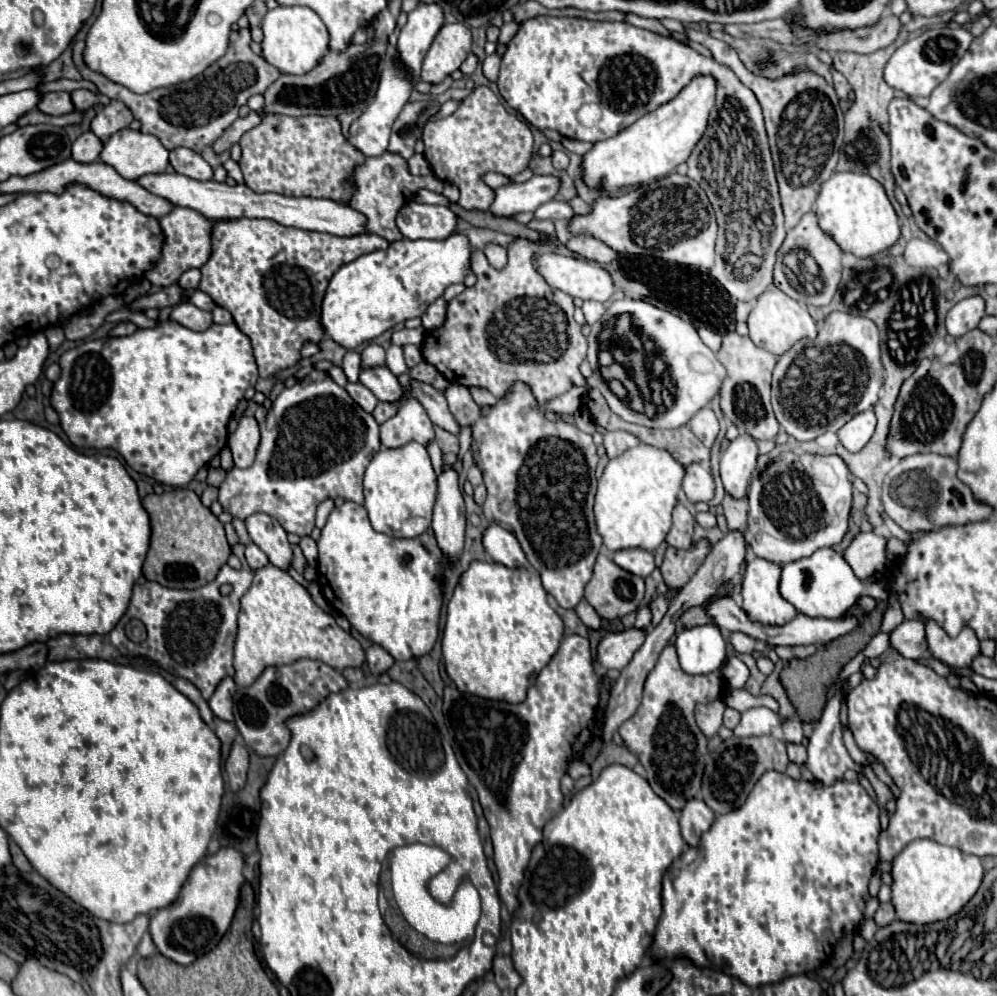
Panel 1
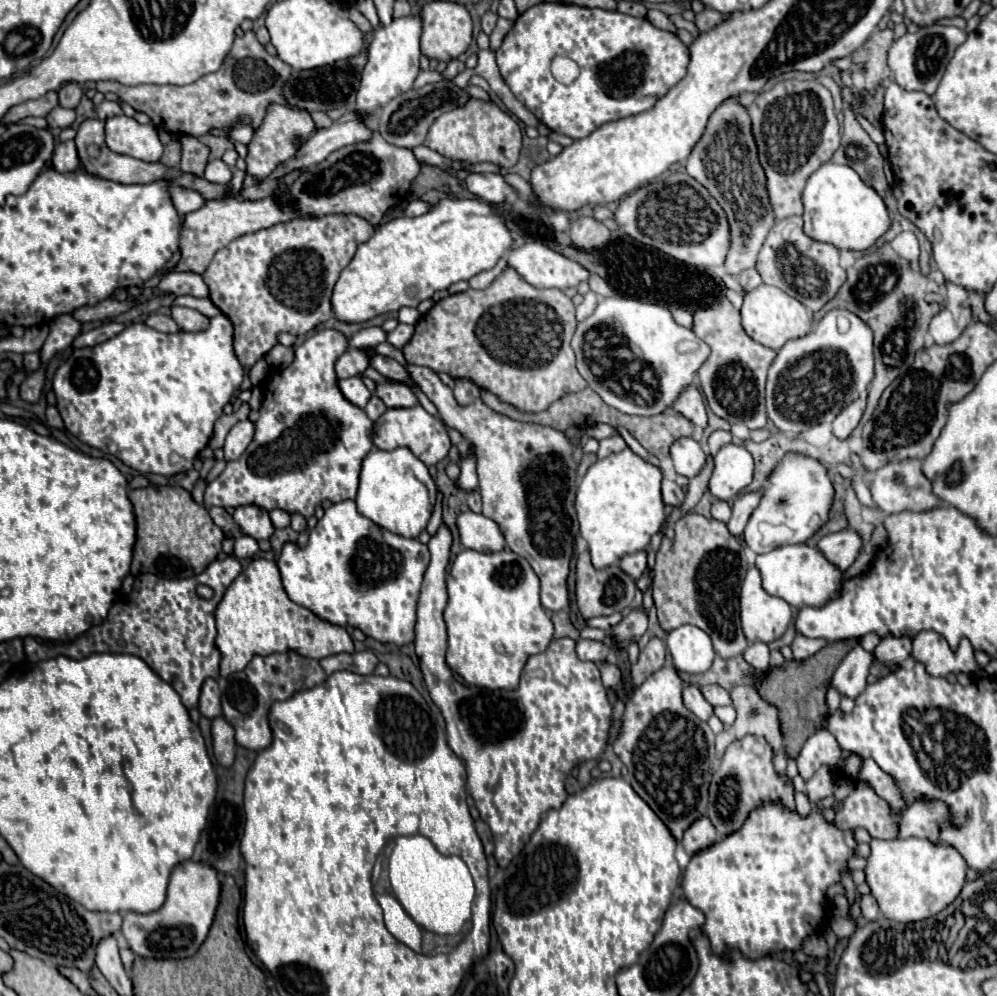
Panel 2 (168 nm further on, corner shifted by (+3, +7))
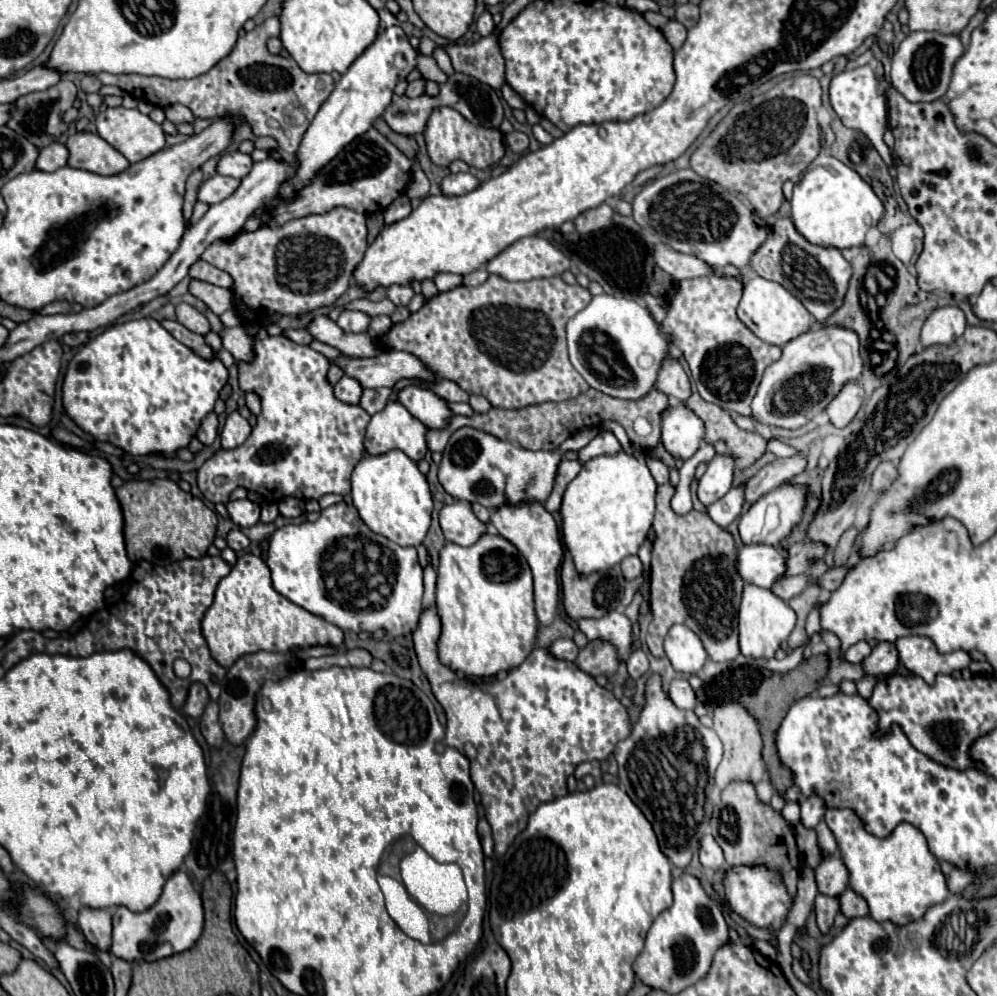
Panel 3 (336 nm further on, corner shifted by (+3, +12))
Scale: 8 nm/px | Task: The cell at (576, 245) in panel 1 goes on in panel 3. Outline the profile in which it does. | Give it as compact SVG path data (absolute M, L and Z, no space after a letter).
M602 203L600 209L598 207L596 209L588 209L582 215L578 215L574 225L576 225L578 233L582 233L582 235L594 233L594 231L600 231L600 229L608 227L610 221L612 221L612 215L614 215L614 209L608 203Z

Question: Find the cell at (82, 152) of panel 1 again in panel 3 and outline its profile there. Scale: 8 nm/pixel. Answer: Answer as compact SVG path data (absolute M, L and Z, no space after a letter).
M52 143L52 145L48 145L48 147L44 147L44 149L38 151L36 169L52 173L52 171L64 167L66 161L68 161L68 151L66 151L66 147L64 147L62 143Z

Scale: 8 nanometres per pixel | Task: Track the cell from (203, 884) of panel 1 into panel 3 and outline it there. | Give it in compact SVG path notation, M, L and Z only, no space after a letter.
M176 871L166 881L160 899L150 909L134 913L126 907L118 907L112 917L114 919L112 919L110 955L120 957L124 961L138 961L138 959L156 961L194 947L194 943L202 935L204 909L200 893L194 889L188 873Z

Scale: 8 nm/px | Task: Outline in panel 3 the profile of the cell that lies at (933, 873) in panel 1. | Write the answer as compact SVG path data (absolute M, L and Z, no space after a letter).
M828 809L824 819L838 843L842 863L848 869L850 887L866 899L870 917L878 923L892 921L896 925L906 925L920 919L930 905L942 903L948 897L946 877L942 875L938 861L928 851L924 835L910 823L900 823L892 835L880 839L870 835L858 815L850 809Z

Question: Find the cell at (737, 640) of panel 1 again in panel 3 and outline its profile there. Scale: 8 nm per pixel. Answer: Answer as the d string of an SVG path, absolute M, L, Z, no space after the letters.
M658 485L656 493L656 513L654 513L654 531L656 539L652 543L652 571L650 571L650 609L652 609L652 623L646 633L646 643L652 655L664 657L662 641L668 633L668 629L676 623L688 625L704 643L704 649L712 661L724 663L732 661L740 655L738 647L738 607L740 607L740 595L742 595L742 577L736 573L736 547L732 541L732 535L720 529L704 511L688 511L686 515L676 515L670 509L672 491L664 491L660 487L670 485Z

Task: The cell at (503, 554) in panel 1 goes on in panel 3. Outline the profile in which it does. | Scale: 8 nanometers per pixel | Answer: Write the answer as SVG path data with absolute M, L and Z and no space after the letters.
M454 501L440 509L440 529L446 541L458 545L472 545L482 533L486 533L486 525L478 521L470 505L462 501Z

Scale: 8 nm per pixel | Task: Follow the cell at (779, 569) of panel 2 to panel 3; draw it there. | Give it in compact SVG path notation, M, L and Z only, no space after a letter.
M744 545L736 549L736 571L746 583L766 587L784 575L786 553L774 545Z

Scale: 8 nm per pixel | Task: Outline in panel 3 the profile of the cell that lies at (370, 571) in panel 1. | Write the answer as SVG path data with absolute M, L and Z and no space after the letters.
M340 501L322 509L316 521L276 529L266 563L280 595L344 631L386 629L388 635L402 637L416 629L424 593L416 549L400 547L370 531L354 505Z

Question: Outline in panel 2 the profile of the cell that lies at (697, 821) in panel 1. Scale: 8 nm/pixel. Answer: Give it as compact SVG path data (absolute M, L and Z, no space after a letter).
M700 816L700 820L694 820L688 826L688 832L684 832L682 836L682 848L692 856L694 852L714 844L718 838L716 828L712 828L712 822L708 820L708 816Z

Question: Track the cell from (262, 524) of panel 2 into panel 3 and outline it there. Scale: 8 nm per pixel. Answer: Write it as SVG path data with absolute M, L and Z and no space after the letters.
M240 499L240 501L228 501L226 503L230 519L238 527L250 527L260 521L260 505L252 503L250 499Z

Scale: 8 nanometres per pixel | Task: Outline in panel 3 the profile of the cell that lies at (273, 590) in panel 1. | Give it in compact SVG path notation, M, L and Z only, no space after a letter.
M244 553L232 571L218 583L214 603L202 619L202 635L208 643L210 655L226 669L236 663L236 659L258 651L284 653L290 647L344 645L344 633L340 627L308 613L276 593L268 565L252 553Z

